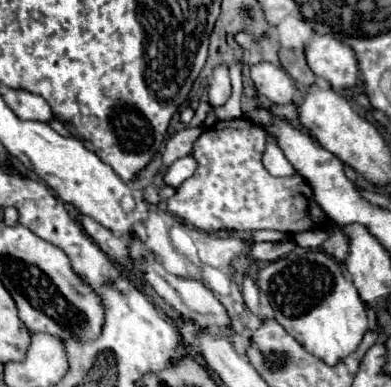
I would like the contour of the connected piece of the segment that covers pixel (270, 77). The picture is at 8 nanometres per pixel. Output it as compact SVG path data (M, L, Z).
M261 61L261 63L251 67L249 75L251 75L257 91L261 95L265 95L269 101L285 105L285 103L291 103L295 99L297 89L293 87L289 75L281 67Z

